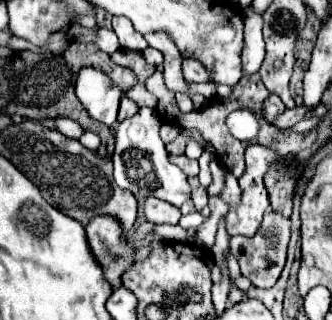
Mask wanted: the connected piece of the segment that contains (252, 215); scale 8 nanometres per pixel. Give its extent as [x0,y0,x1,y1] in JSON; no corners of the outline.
[225,146,273,236]

